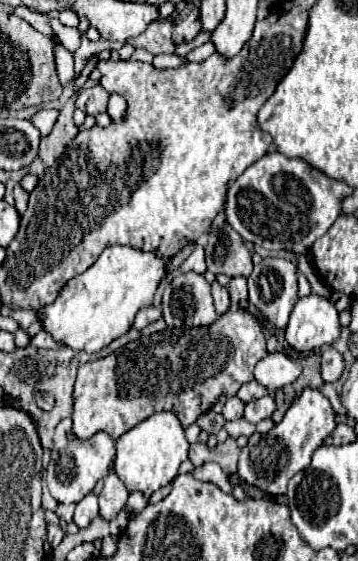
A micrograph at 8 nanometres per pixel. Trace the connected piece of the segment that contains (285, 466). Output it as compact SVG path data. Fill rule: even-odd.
M304 388L302 396L286 410L282 422L278 422L268 434L264 434L264 440L258 440L256 446L250 446L248 442L246 450L250 460L242 460L242 454L240 454L238 476L244 482L254 484L256 488L272 496L286 494L288 480L296 472L308 468L312 454L316 452L316 448L324 444L324 438L328 438L328 434L332 434L334 428L336 428L336 412L332 410L328 398L320 390Z

